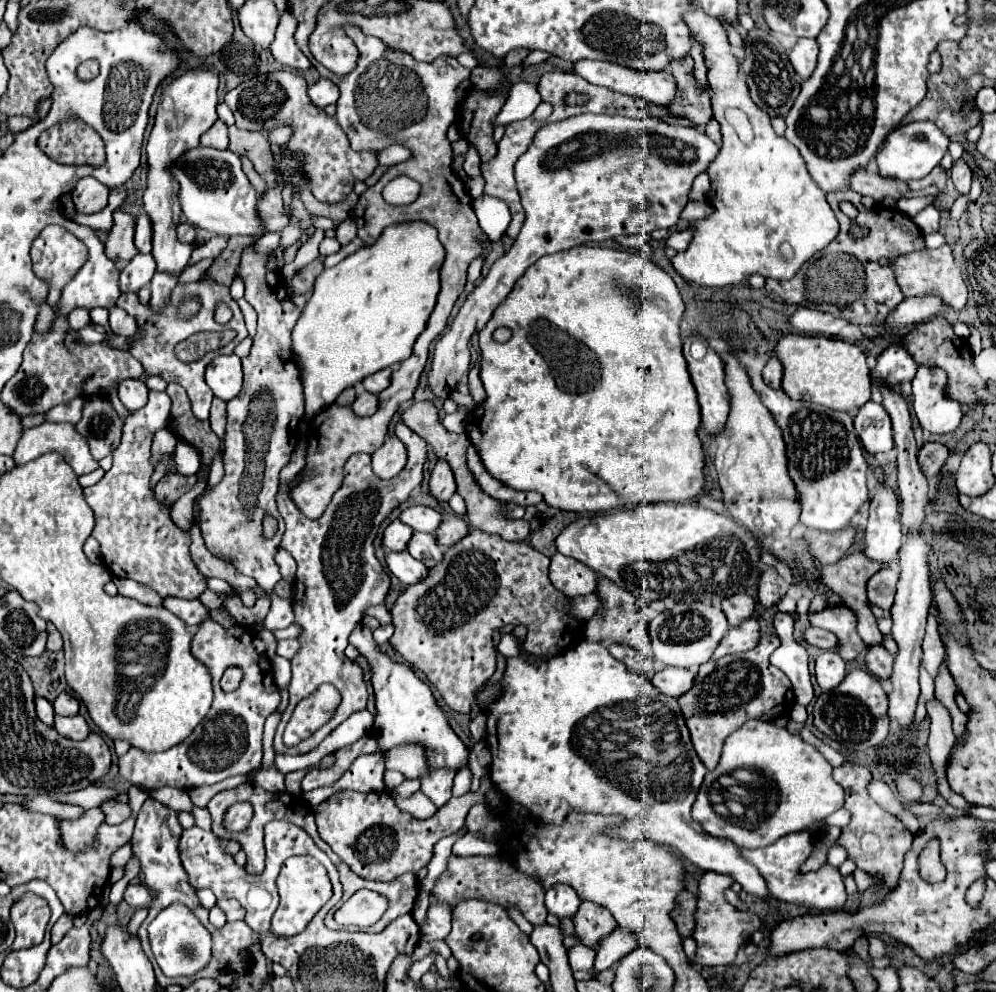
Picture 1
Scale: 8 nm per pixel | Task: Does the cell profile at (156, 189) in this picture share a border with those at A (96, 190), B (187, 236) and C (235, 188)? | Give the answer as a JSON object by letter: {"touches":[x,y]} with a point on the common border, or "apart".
{"A":"apart","B":{"touches":[177,235]},"C":{"touches":[177,181]}}

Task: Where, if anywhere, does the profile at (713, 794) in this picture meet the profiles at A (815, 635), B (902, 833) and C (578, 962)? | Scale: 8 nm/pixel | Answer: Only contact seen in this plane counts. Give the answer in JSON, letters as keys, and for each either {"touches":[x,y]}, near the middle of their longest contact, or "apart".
{"A":"apart","B":{"touches":[841,788]},"C":"apart"}

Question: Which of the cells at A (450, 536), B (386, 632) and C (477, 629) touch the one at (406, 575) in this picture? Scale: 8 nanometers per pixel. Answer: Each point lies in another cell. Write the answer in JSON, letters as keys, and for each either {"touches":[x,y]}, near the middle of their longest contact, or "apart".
{"A":"apart","B":"apart","C":{"touches":[420,580]}}

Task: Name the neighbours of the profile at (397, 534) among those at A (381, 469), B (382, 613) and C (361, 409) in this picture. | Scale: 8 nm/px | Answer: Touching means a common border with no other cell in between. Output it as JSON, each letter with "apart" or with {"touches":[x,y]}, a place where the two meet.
{"A":"apart","B":"apart","C":"apart"}

